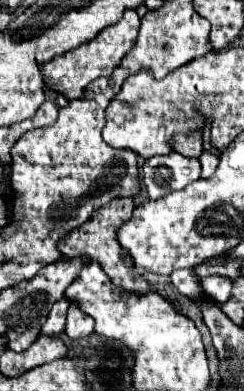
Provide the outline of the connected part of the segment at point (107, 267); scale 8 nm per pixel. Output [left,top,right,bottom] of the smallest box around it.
[59,197,151,291]

